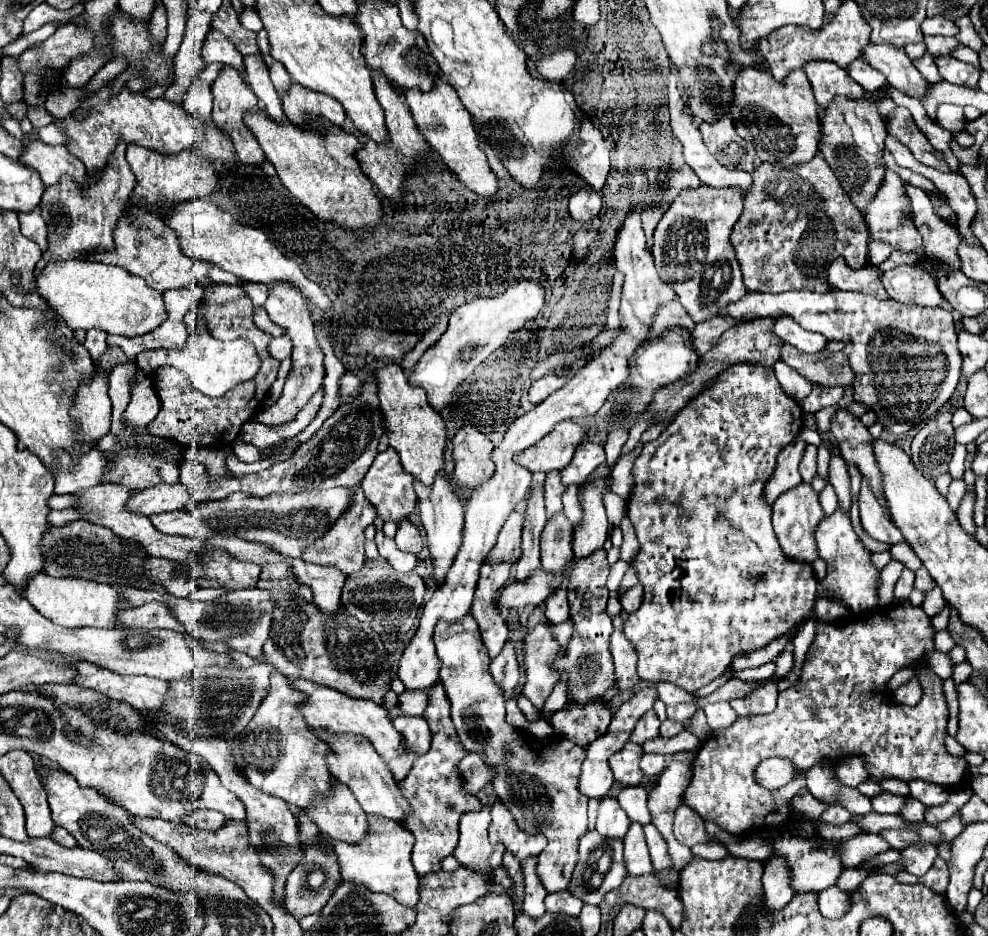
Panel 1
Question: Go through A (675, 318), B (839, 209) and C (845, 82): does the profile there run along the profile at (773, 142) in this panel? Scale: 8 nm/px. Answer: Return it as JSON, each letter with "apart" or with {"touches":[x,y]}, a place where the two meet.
{"A":"apart","B":{"touches":[789,162]},"C":{"touches":[811,87]}}

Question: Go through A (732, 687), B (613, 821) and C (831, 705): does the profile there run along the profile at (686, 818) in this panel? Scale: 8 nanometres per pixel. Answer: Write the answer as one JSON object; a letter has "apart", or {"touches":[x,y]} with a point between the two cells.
{"A":"apart","B":"apart","C":{"touches":[694,810]}}

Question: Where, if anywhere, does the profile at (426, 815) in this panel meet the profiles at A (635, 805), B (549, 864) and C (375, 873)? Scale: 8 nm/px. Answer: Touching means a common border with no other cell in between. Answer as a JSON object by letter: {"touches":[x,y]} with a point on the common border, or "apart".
{"A":"apart","B":{"touches":[451,718]},"C":{"touches":[412,849]}}

